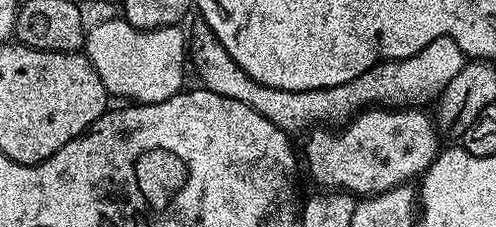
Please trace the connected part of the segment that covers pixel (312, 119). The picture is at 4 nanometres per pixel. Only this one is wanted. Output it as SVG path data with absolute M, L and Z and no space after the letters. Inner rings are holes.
M197 22L193 26L192 32L190 28L190 64L191 67L192 64L196 67L196 72L200 75L199 83L203 87L209 88L214 94L222 94L222 98L234 98L234 102L246 102L246 106L250 106L250 110L258 110L258 114L262 114L262 118L274 122L274 126L278 126L283 132L289 134L295 134L299 128L308 130L313 126L332 122L328 120L344 122L355 116L357 112L373 106L394 109L424 106L427 100L432 102L439 97L442 89L454 78L454 74L463 70L465 63L466 57L462 46L458 46L458 42L454 42L454 38L443 36L442 38L434 38L434 42L430 42L430 46L418 50L418 54L414 54L410 58L385 60L383 64L375 64L370 70L366 70L366 74L358 74L358 78L354 78L342 86L291 92L290 90L278 90L274 86L266 86L262 82L254 82L254 78L250 78L246 74L246 70L242 70L238 66L238 62L234 62L234 58L230 58L226 46L222 46L222 42L218 42L218 38L212 33L208 24Z

